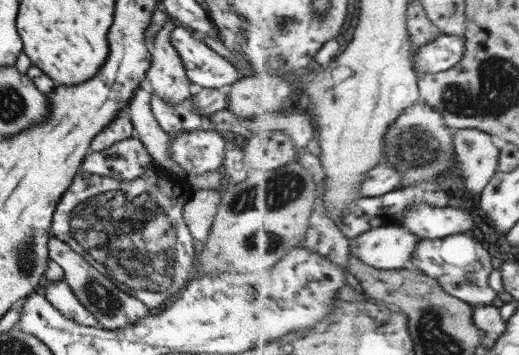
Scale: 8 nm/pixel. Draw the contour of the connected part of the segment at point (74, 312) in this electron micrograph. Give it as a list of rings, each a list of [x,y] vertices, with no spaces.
[[[63,278],[50,283],[43,281],[40,291],[44,299],[67,319],[87,327],[98,325],[97,319],[81,306]]]

